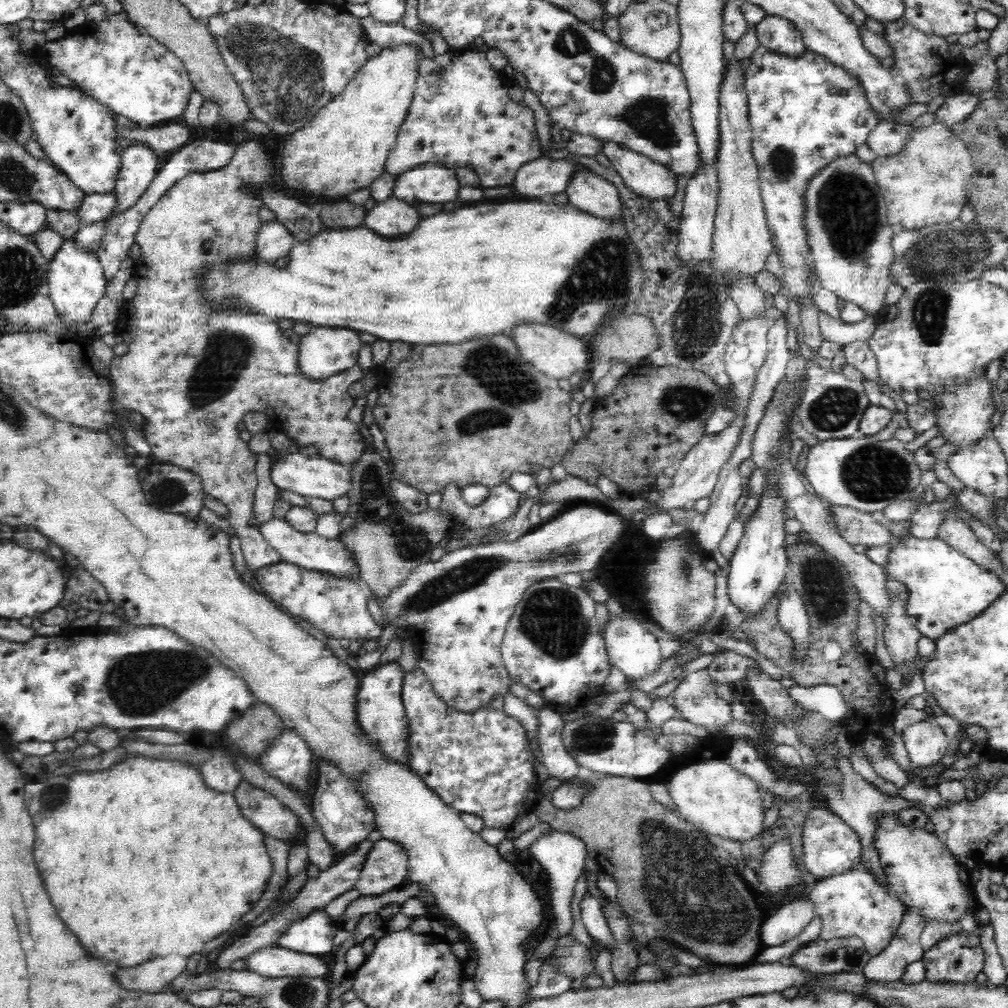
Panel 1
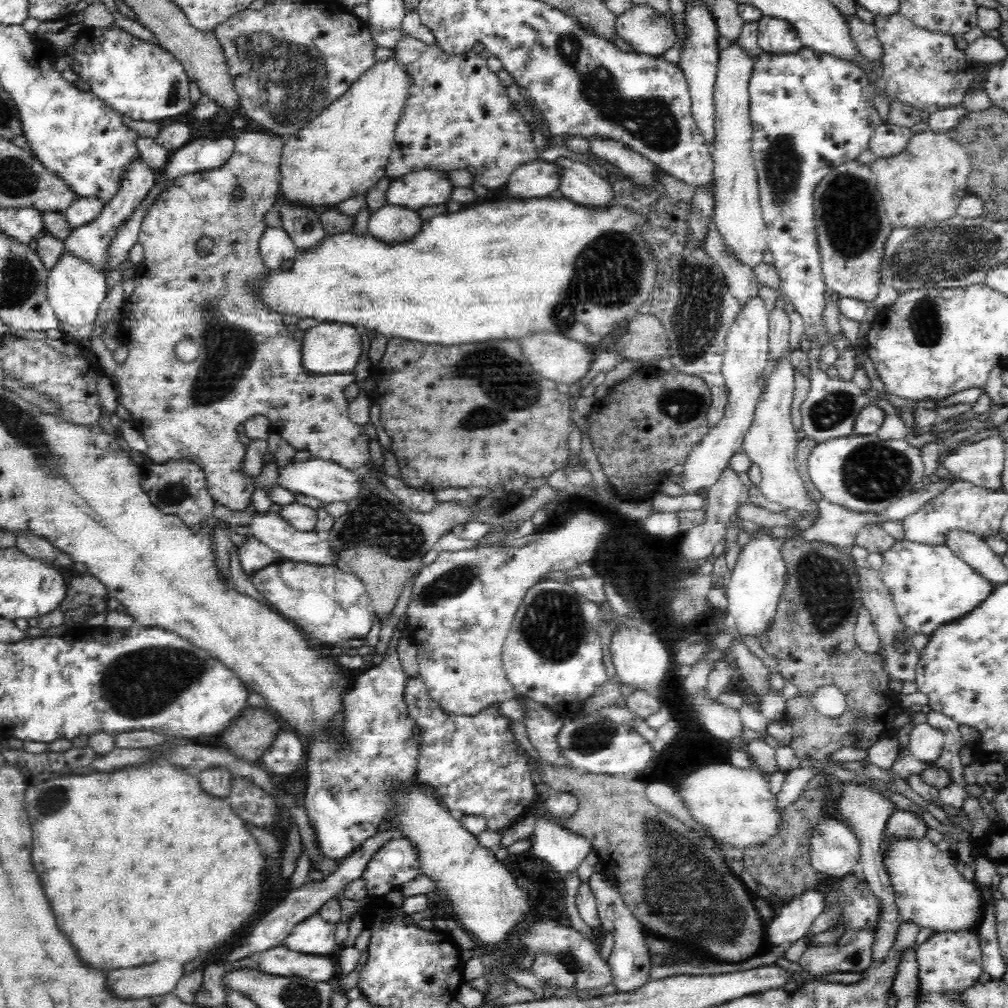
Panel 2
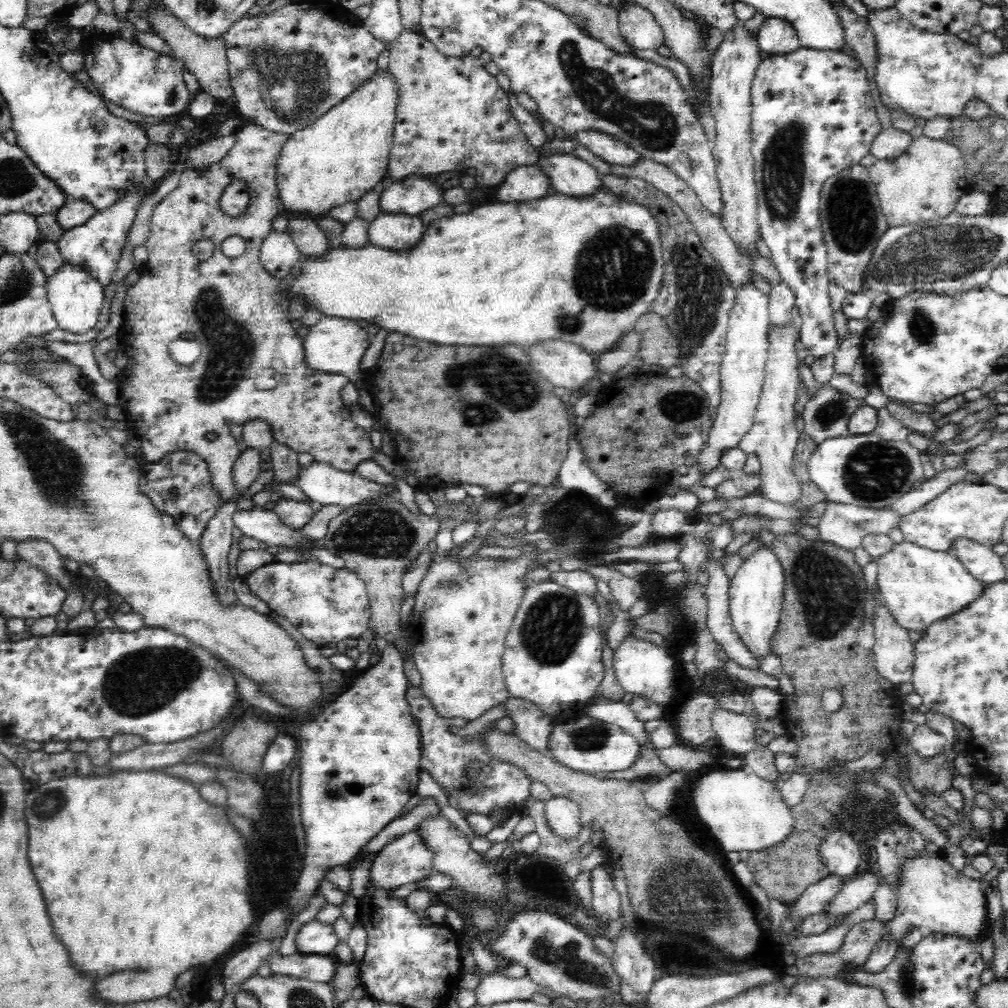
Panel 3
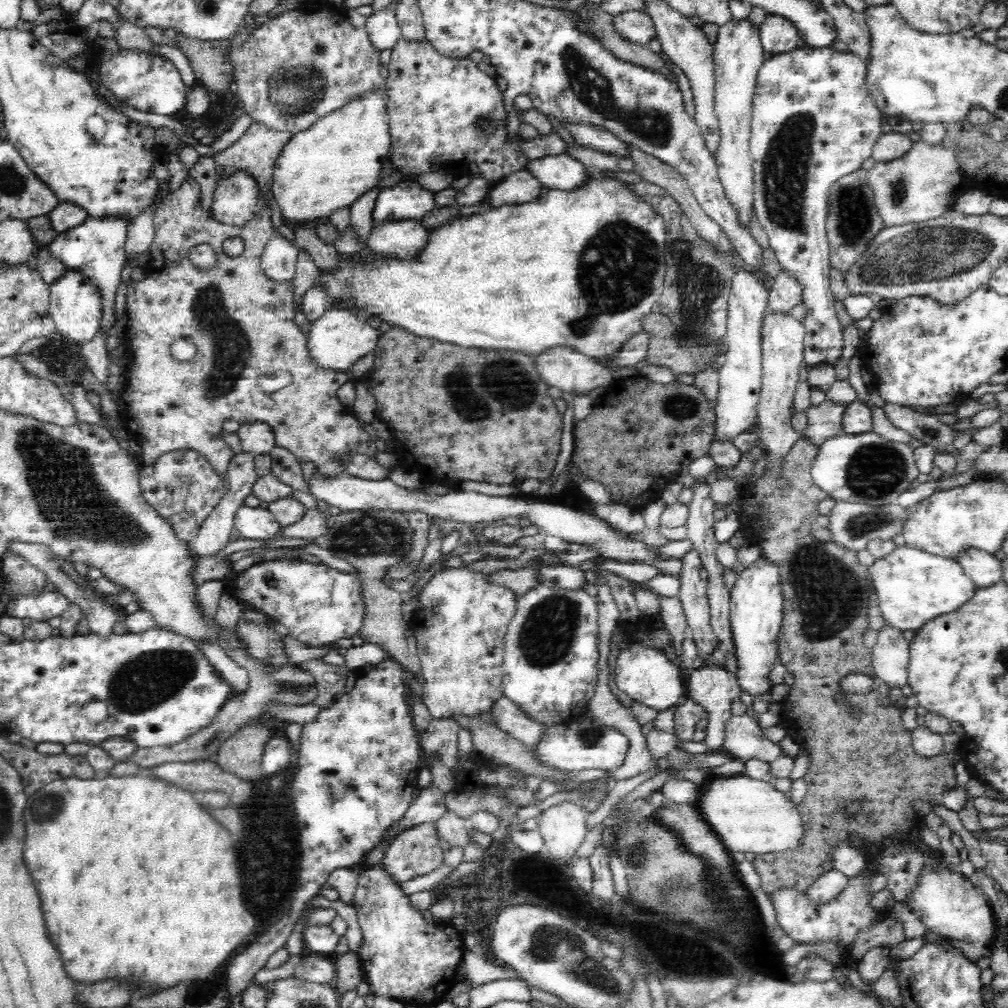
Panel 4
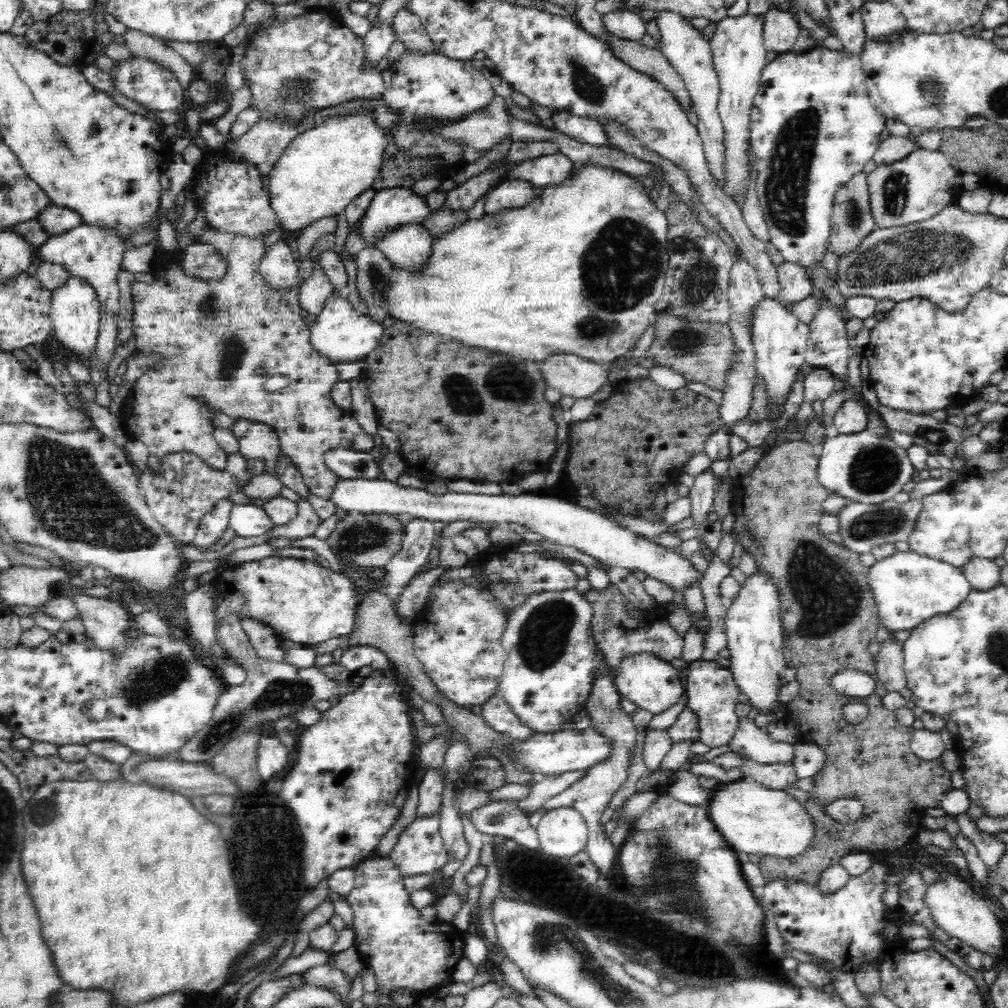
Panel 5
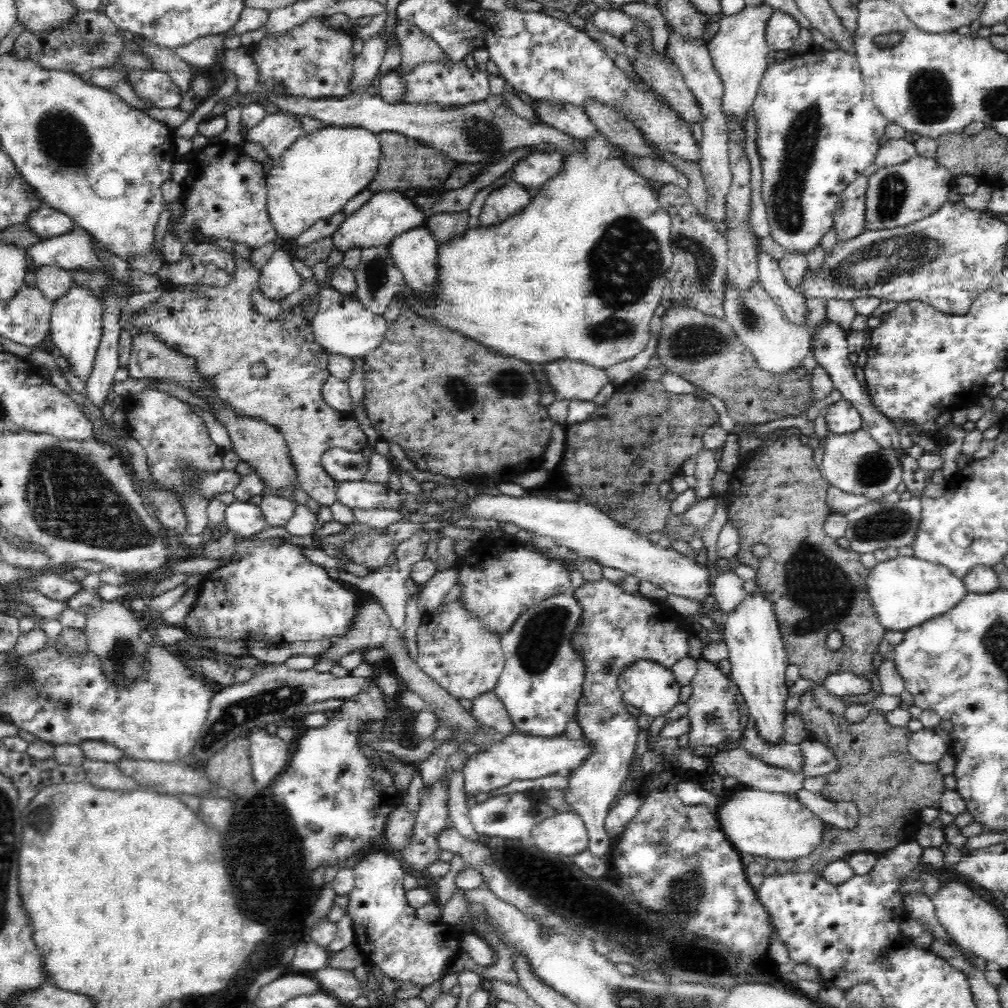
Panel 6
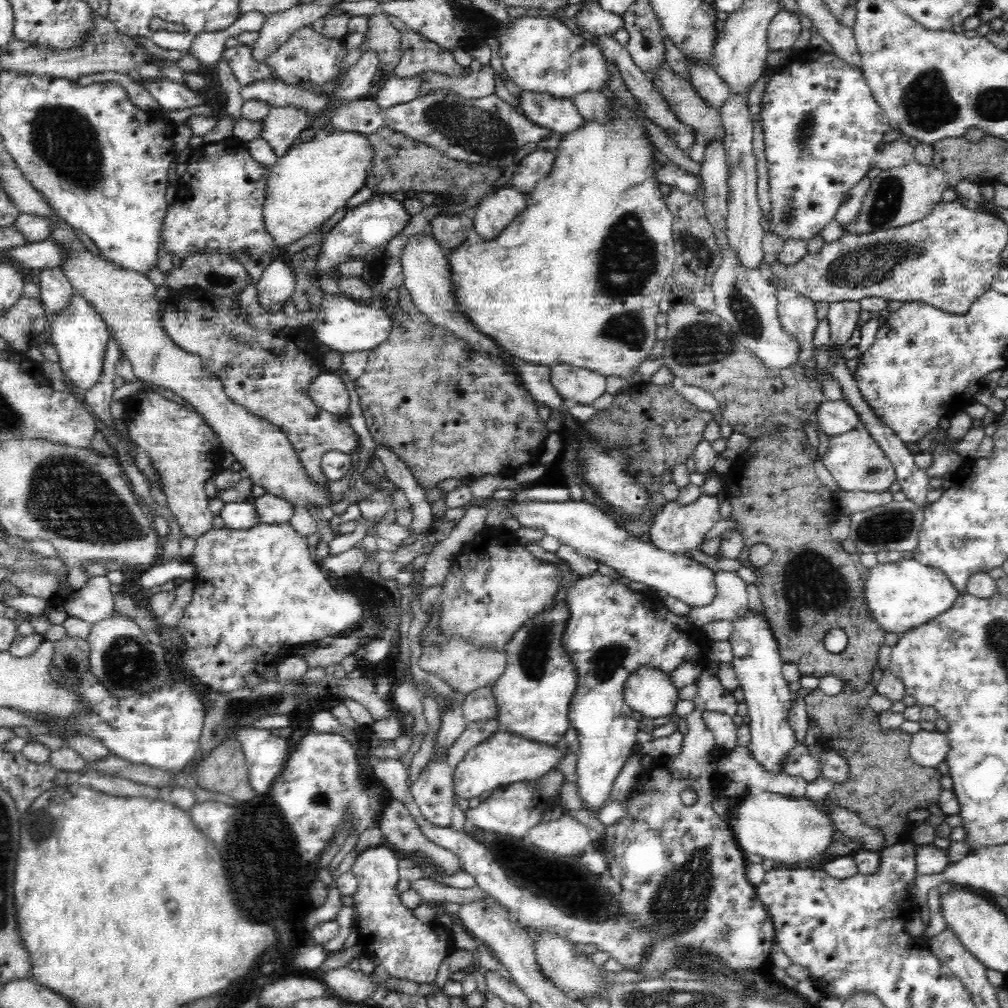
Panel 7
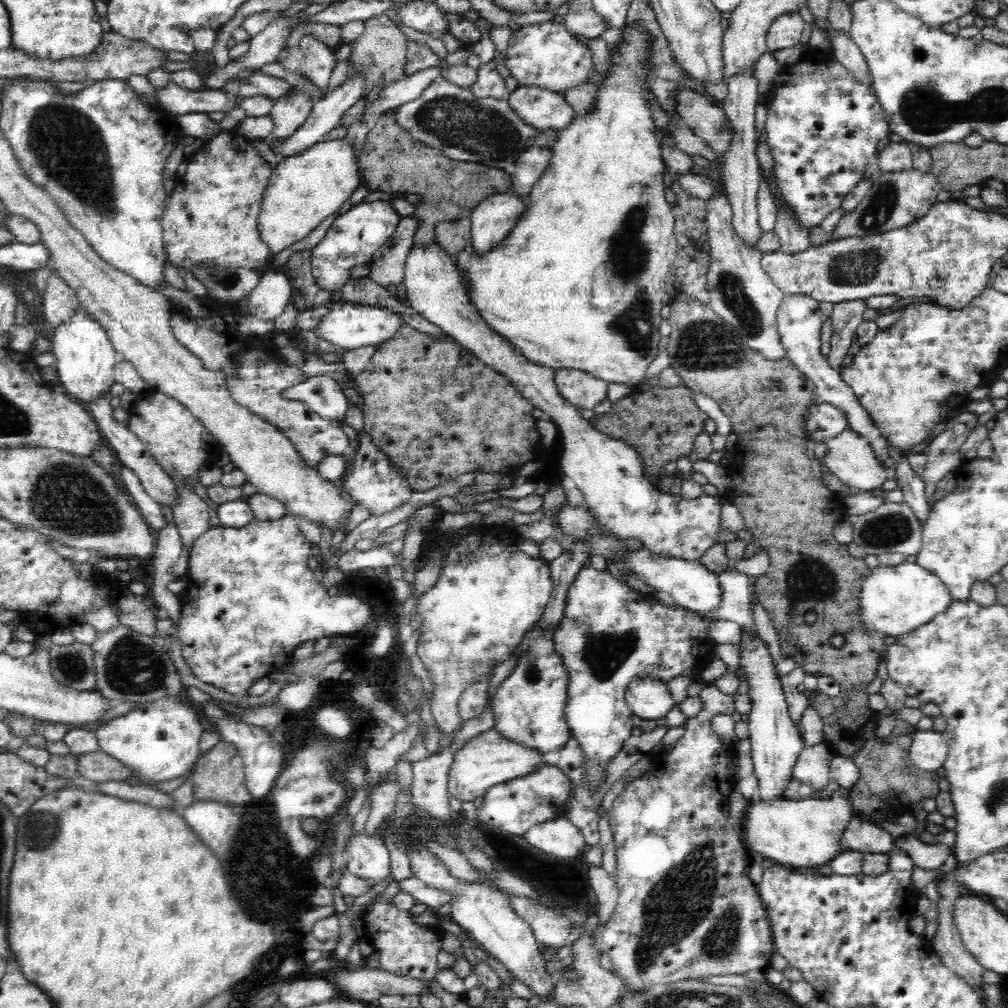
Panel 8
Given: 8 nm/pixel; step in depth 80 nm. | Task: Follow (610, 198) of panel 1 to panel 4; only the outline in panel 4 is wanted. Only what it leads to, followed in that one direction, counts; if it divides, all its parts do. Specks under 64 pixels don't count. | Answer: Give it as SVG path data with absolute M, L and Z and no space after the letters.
M567 152L527 160L522 169L528 171L532 177L536 177L540 186L564 191L572 191L582 186L591 172L591 168L584 166Z

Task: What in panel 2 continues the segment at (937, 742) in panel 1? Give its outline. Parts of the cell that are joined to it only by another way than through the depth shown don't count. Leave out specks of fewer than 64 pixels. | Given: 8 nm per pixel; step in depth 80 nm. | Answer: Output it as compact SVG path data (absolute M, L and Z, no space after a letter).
M927 722L912 725L905 740L905 746L909 748L912 756L924 763L935 761L940 756L944 743L944 733L940 729L932 728Z

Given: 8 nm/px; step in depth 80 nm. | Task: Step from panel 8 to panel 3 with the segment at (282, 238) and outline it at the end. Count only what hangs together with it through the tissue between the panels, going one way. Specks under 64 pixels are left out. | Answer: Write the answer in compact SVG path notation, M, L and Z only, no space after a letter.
M378 71L340 104L328 109L328 112L313 120L306 128L289 135L276 162L276 191L282 201L281 212L320 218L333 208L356 203L360 197L370 192L388 171L398 99L399 88L396 87L395 77L388 71Z

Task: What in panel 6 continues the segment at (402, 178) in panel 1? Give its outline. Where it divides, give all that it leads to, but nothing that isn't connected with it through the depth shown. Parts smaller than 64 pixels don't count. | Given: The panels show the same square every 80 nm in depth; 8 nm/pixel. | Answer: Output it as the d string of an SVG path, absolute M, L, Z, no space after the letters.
M384 191L373 194L364 206L360 206L354 214L346 216L342 224L330 234L332 250L337 249L344 254L353 248L361 252L366 248L374 248L374 246L388 246L398 234L411 228L420 227L424 215L413 206L413 202L408 197L402 195L402 192Z

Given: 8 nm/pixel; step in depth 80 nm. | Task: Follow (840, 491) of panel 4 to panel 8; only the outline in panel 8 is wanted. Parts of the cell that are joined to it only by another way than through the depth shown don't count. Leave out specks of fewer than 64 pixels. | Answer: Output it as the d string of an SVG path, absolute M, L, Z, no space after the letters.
M848 427L825 442L823 464L851 489L864 492L881 487L888 473L869 442Z

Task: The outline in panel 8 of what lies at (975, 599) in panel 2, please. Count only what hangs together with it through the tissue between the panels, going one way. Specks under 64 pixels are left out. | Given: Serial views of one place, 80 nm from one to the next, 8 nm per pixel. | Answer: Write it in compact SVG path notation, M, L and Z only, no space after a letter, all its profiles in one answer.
M904 562L899 565L879 565L864 577L860 588L860 621L868 632L898 638L930 622L948 608L950 593L946 585L918 563Z

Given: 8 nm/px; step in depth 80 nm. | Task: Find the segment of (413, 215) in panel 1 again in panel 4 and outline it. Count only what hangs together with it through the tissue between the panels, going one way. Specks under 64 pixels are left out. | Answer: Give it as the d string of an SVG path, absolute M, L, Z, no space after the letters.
M392 220L371 229L367 247L382 252L388 259L413 259L429 239L427 228L417 220Z

